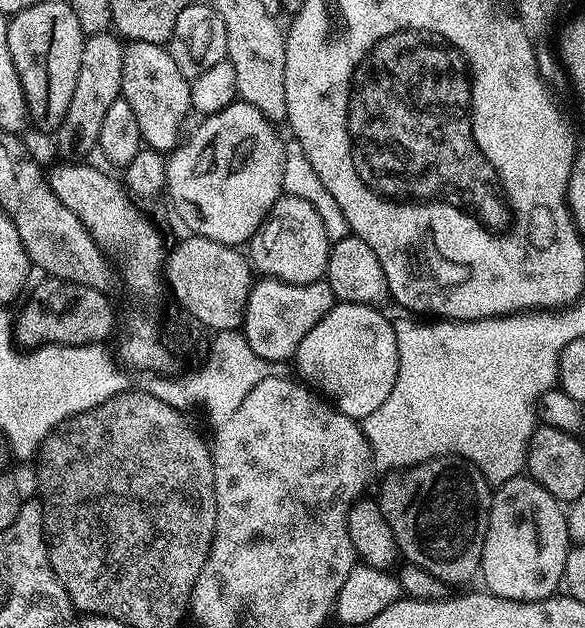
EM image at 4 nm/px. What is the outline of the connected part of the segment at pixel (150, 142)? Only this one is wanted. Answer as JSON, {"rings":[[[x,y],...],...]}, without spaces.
{"rings":[[[137,40],[124,44],[120,94],[134,109],[144,144],[151,151],[168,154],[181,143],[180,127],[193,111],[191,86],[182,70],[178,70],[178,62],[174,62],[165,45]]]}

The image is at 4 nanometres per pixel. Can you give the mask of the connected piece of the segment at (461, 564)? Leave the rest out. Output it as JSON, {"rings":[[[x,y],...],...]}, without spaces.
{"rings":[[[436,456],[433,460],[413,464],[411,468],[393,470],[381,480],[384,481],[380,484],[378,503],[393,531],[399,555],[449,586],[477,579],[492,505],[493,489],[487,478],[469,460],[462,460],[459,456]]]}

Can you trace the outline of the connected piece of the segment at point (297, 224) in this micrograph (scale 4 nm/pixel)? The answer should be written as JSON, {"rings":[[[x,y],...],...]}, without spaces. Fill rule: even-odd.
{"rings":[[[285,194],[274,202],[246,248],[253,269],[261,277],[287,284],[309,284],[325,279],[329,251],[330,241],[318,211],[307,200]]]}

